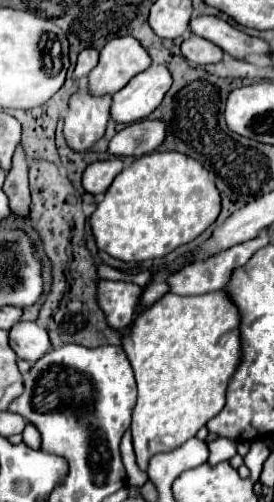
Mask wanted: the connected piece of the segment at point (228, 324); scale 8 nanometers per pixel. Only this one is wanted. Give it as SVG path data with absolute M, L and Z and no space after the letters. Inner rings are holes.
M225 290L199 296L179 296L169 292L145 310L131 330L123 332L123 348L135 370L139 390L131 430L137 466L143 472L147 472L149 458L154 454L149 446L150 440L157 442L159 447L158 436L167 434L167 452L171 451L193 438L223 410L229 380L243 358L239 324L239 310ZM153 416L167 416L167 420Z

